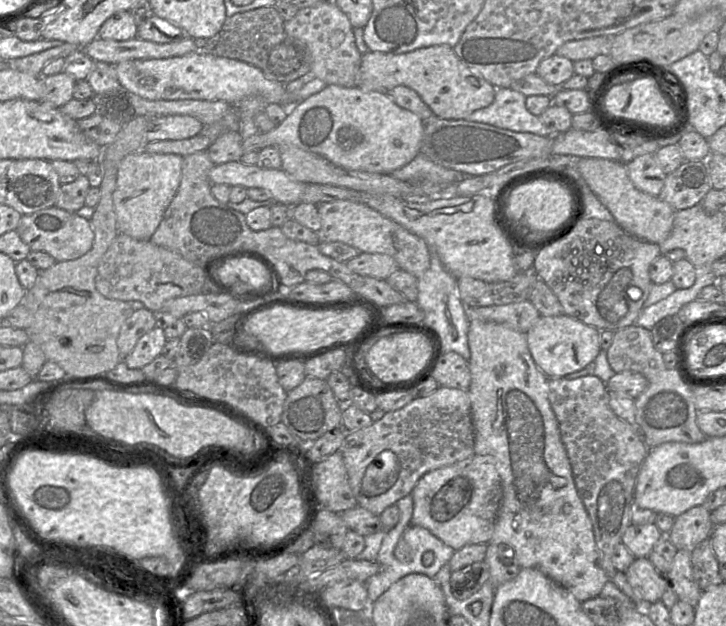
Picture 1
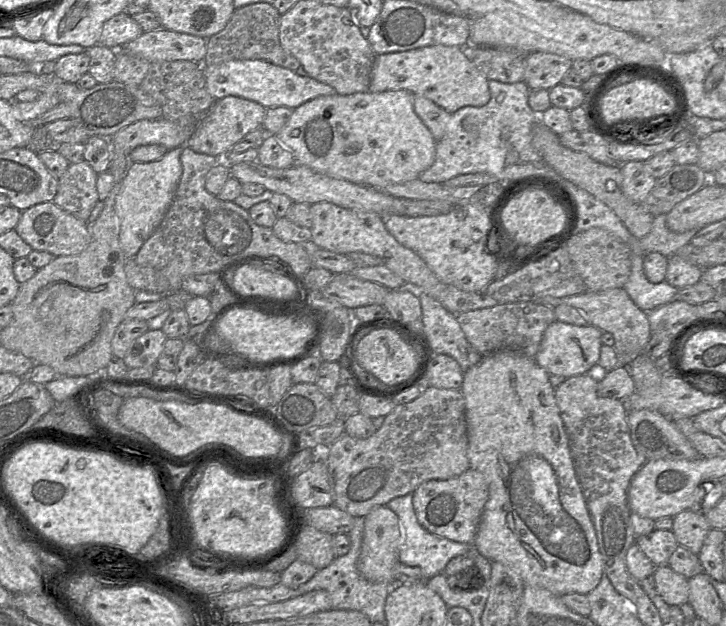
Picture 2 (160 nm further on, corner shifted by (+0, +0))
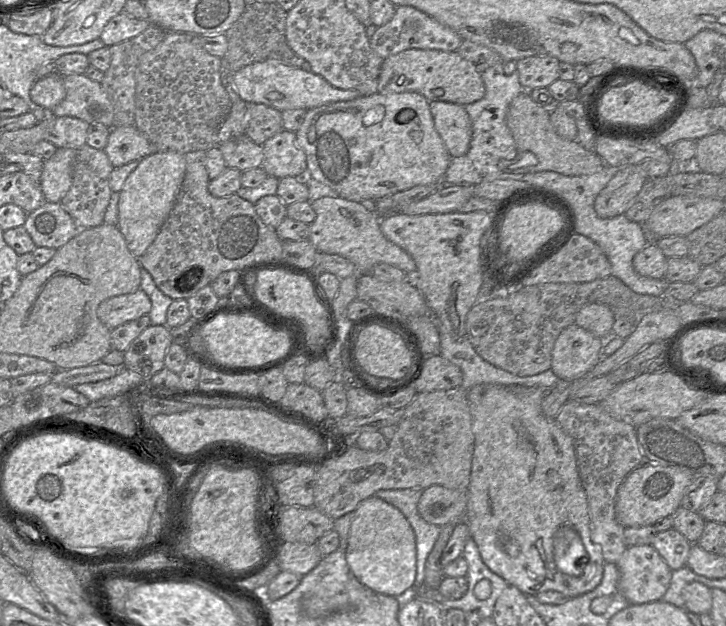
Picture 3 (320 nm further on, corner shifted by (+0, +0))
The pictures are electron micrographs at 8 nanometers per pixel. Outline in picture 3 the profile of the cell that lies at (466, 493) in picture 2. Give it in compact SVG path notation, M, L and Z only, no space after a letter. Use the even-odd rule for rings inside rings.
M432 485L423 490L417 509L427 522L444 526L457 524L466 518L467 491Z

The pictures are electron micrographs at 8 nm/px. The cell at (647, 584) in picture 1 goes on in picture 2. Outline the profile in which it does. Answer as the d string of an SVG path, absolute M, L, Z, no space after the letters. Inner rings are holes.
M668 565L656 566L651 577L657 593L669 606L688 603L689 585L686 577Z

